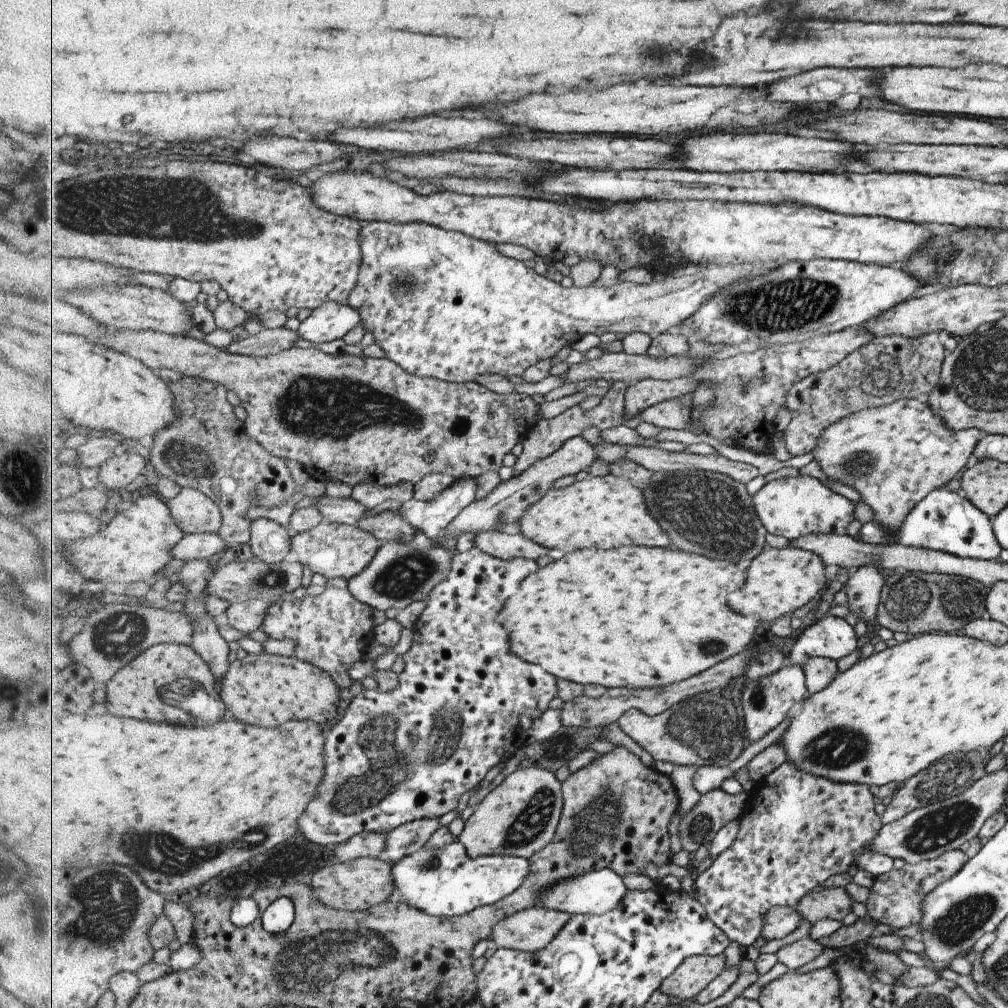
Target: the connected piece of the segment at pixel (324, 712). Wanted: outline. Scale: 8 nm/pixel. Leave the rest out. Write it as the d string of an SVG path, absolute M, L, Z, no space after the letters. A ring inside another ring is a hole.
M264 651L234 661L219 687L230 712L240 722L264 728L280 728L288 720L316 720L323 726L337 716L342 700L337 680L326 669L296 655L273 655Z

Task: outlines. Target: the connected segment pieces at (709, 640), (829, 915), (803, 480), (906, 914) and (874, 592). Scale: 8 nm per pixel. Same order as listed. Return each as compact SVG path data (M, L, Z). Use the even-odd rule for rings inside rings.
M767 545L766 552L763 552L754 560L752 570L746 576L746 572L740 570L740 566L730 564L728 560L712 560L712 558L706 558L706 556L686 554L686 552L670 550L670 548L626 546L626 548L616 548L616 550L600 548L582 549L568 553L562 560L555 560L544 568L540 567L540 572L536 572L536 574L526 578L526 582L520 588L520 592L517 592L508 600L508 604L502 610L498 622L514 634L514 638L512 638L512 652L514 654L522 656L524 660L530 663L543 666L550 674L554 674L559 679L562 678L562 680L571 680L583 685L592 684L609 689L612 687L628 687L633 689L662 688L692 678L701 672L710 670L729 658L748 651L748 646L756 638L760 622L766 621L773 624L783 616L798 610L798 608L802 608L802 606L806 606L818 594L818 590L822 590L824 584L826 584L824 564L822 562L825 561L817 553L810 552L810 550L792 546L776 549Z
M845 888L820 889L819 892L810 892L796 910L810 924L824 919L842 921L846 914L852 912L853 901Z
M808 475L770 481L753 497L766 528L772 534L784 536L790 541L808 536L810 532L848 535L847 528L855 519L853 501Z
M956 849L945 852L938 858L922 860L916 864L906 863L900 870L892 869L882 876L876 876L866 902L867 914L876 922L890 924L895 928L906 928L919 923L922 920L924 896L928 896L936 886L958 874L968 859L968 853Z
M860 566L851 572L851 576L845 584L848 599L846 605L850 612L857 616L858 621L869 622L876 618L886 575L887 573L883 572L882 568L876 568L876 566Z

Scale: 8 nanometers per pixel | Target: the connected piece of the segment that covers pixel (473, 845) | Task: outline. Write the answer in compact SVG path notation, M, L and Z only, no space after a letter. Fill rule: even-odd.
M540 765L532 768L518 769L498 785L491 793L482 796L480 804L474 814L466 822L466 827L458 840L466 845L471 857L481 856L515 856L531 859L549 844L554 842L561 826L563 811L565 810L565 790L563 782L553 770L542 768Z

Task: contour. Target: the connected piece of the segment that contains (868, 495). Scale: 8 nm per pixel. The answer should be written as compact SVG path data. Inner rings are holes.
M900 399L886 406L859 410L830 424L820 434L812 456L829 480L838 480L862 494L863 502L872 510L874 524L896 532L920 500L924 500L933 490L945 486L966 468L976 444L986 435L986 432L977 428L948 428L938 414L932 414L925 399Z

